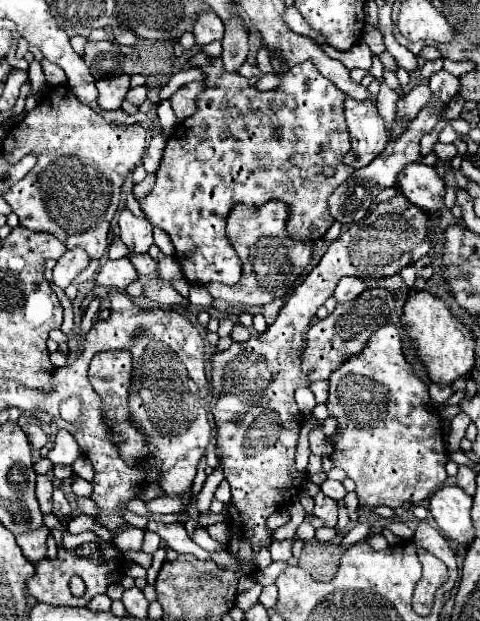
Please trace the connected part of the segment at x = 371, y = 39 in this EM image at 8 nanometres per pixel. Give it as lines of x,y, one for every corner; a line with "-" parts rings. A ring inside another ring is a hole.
366,26
364,34
362,34
362,42
366,42
370,46
372,54
382,54
386,50
386,46
384,46
384,34
378,28

